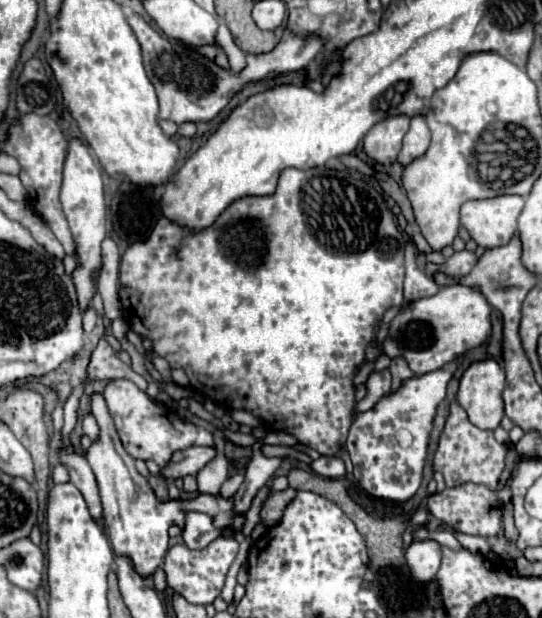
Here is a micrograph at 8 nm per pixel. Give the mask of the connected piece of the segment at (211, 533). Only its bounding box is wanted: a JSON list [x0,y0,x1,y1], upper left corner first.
[182,512,220,550]

